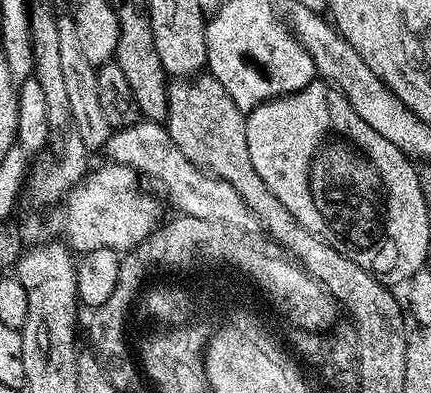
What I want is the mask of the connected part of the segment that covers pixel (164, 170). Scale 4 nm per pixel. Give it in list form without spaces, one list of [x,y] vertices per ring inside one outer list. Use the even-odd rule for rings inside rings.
[[[140,118],[133,126],[112,131],[107,140],[106,155],[116,164],[129,166],[140,177],[152,180],[175,208],[174,211],[202,220],[225,221],[246,232],[258,231],[258,220],[244,199],[237,194],[233,186],[200,170],[195,163],[185,158],[181,150],[177,150],[177,142],[173,142],[166,127],[154,120]],[[159,164],[159,165],[158,165]],[[156,167],[156,168],[155,168]]]

